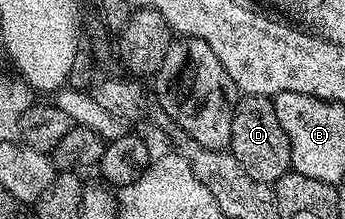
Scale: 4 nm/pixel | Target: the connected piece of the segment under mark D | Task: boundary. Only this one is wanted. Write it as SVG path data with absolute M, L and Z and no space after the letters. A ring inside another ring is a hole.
M261 94L240 97L233 116L229 153L237 160L237 164L241 164L241 168L245 168L245 172L249 172L249 176L253 176L253 180L273 184L289 173L289 136L285 136L285 128L281 128L281 120L277 120L277 108L270 97Z

